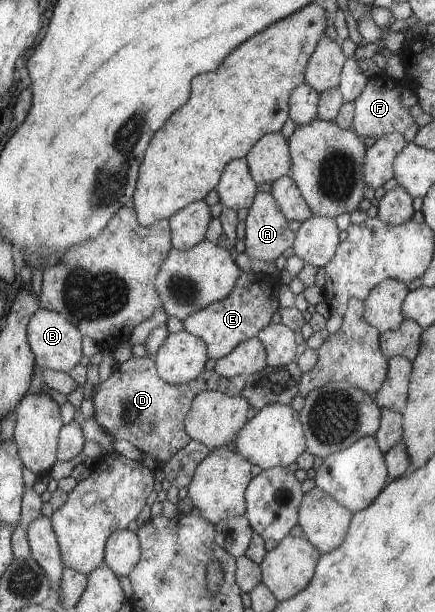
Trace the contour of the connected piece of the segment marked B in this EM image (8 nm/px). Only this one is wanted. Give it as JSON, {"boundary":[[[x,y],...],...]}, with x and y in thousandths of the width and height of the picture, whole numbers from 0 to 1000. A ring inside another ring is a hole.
{"boundary":[[[94,502],[67,528],[67,559],[78,574],[85,600],[159,611],[159,606],[177,600],[186,590],[186,546],[182,536],[172,534],[152,516]]]}

